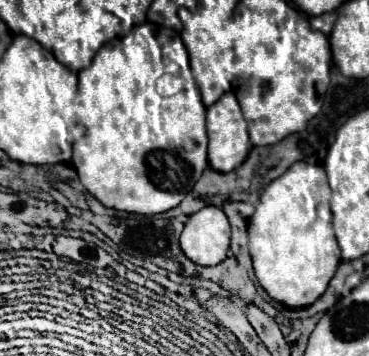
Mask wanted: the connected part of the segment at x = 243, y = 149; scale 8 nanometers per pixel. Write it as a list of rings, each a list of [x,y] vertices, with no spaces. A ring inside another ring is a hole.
[[[225,93],[217,103],[207,107],[207,135],[209,135],[209,165],[215,171],[227,173],[239,167],[251,151],[247,123],[241,115],[241,107],[233,93]]]

